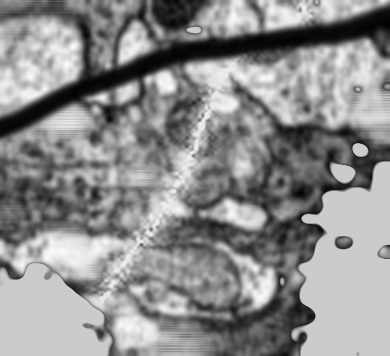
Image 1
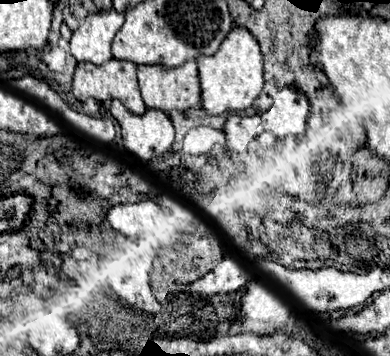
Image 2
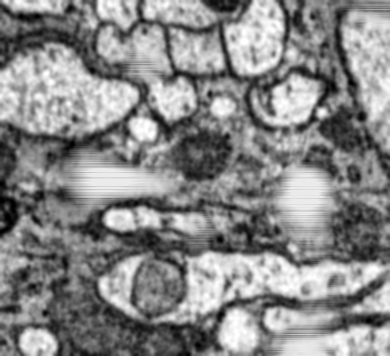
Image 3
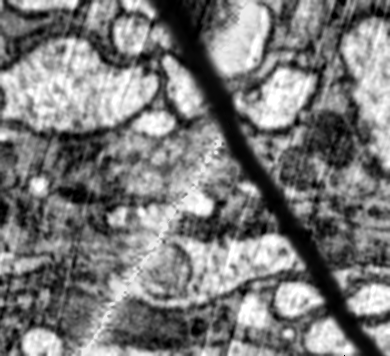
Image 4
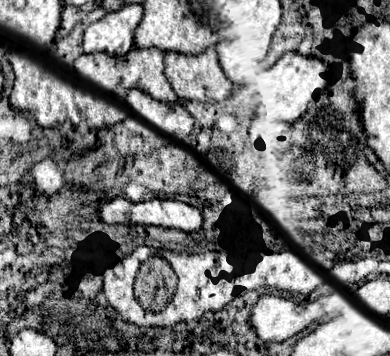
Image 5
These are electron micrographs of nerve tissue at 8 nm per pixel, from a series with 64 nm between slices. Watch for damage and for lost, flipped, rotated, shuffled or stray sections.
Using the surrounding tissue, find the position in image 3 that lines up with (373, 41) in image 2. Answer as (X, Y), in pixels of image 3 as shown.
(385, 31)

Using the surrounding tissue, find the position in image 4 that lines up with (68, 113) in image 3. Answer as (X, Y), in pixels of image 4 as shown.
(81, 109)

